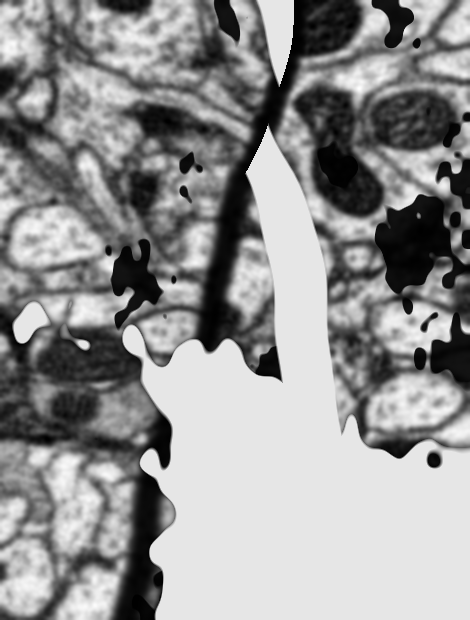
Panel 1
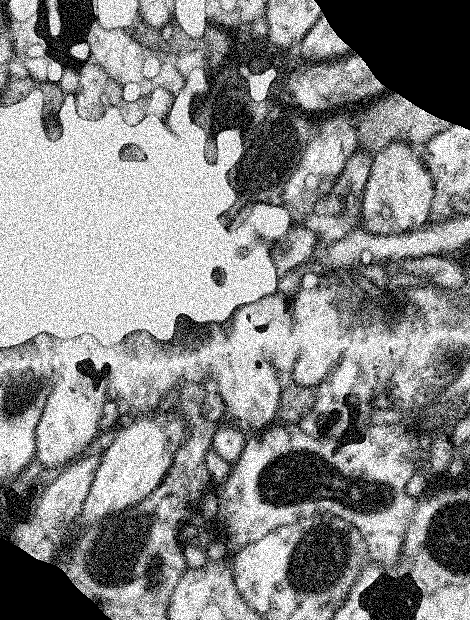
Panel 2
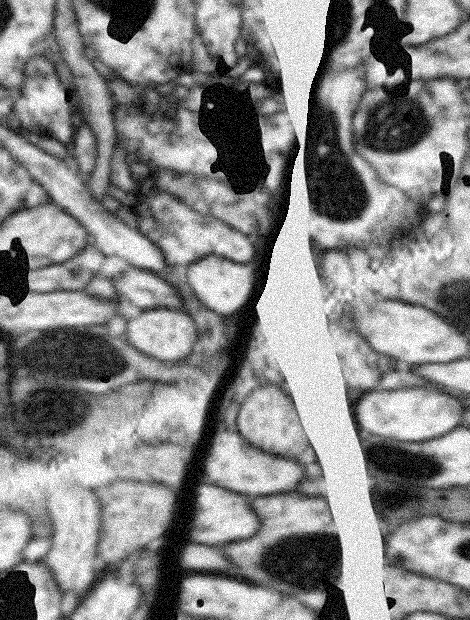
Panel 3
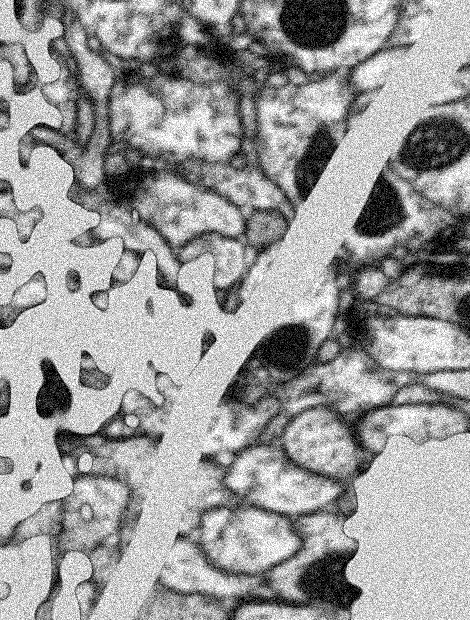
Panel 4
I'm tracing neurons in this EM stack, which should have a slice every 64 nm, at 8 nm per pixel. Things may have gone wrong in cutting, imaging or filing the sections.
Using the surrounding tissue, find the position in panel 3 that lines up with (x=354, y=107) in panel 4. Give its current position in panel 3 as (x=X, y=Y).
(x=358, y=111)

